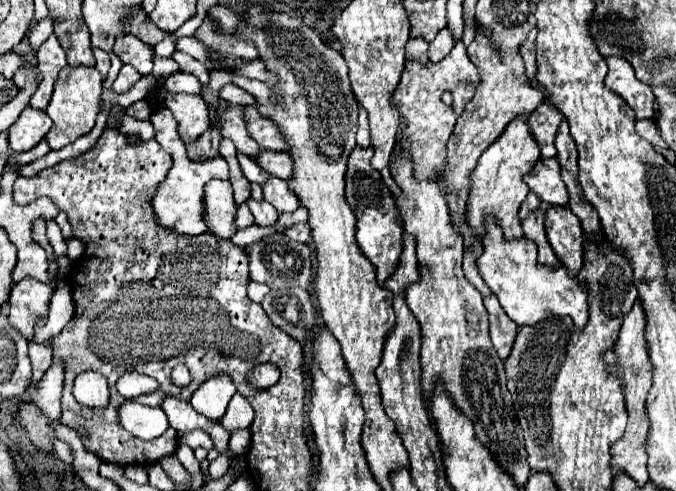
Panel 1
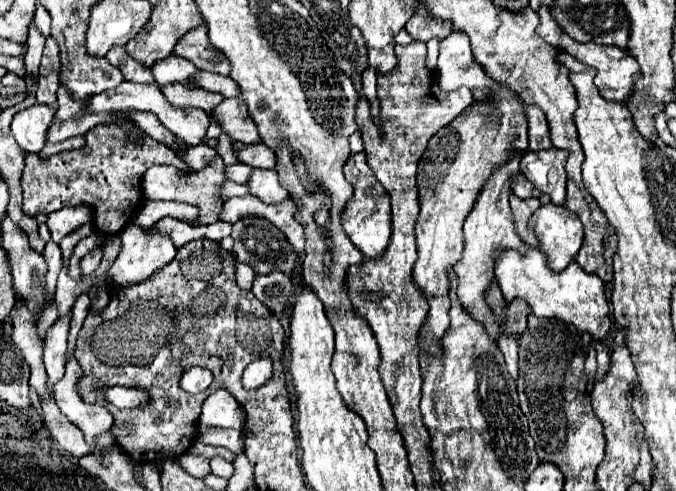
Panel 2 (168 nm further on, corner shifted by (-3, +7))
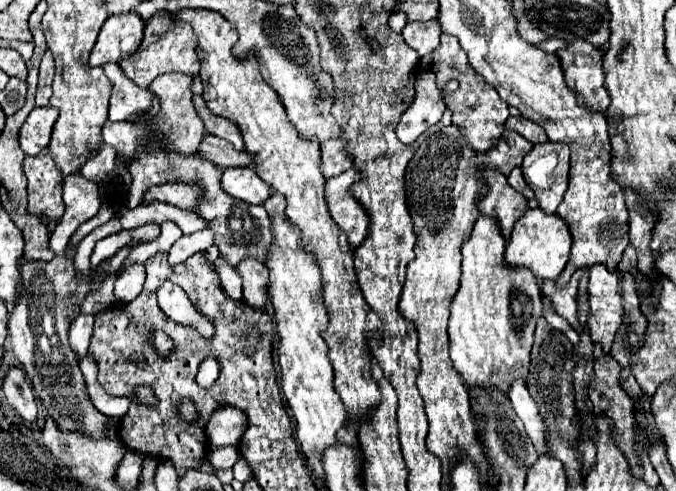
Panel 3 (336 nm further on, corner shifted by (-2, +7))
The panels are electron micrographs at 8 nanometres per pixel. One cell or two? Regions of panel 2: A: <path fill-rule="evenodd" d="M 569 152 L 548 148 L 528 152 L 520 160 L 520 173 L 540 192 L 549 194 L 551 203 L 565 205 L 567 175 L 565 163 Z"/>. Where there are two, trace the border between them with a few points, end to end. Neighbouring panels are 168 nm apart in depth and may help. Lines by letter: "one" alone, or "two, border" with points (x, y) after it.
A: one

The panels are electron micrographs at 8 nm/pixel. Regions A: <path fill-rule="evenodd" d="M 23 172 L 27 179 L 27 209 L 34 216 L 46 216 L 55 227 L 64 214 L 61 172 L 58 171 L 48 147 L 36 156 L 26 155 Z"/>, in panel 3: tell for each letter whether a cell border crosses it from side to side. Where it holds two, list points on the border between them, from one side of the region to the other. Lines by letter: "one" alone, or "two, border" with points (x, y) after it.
A: one

